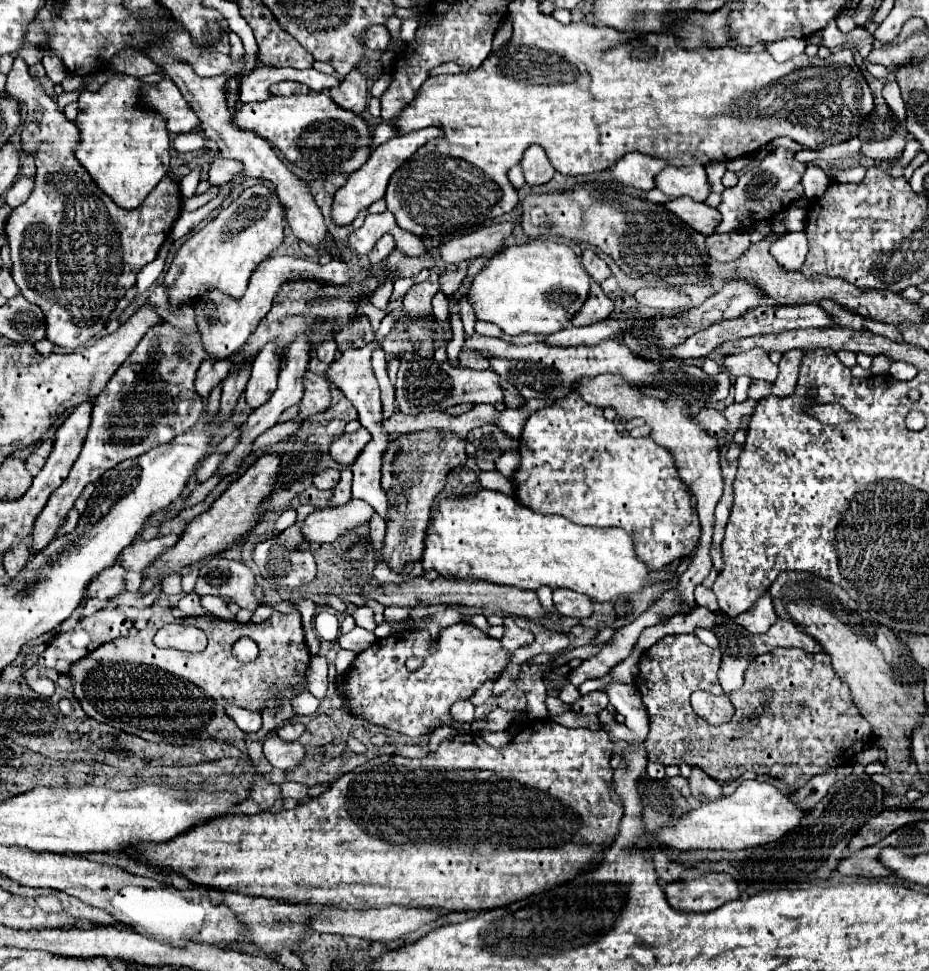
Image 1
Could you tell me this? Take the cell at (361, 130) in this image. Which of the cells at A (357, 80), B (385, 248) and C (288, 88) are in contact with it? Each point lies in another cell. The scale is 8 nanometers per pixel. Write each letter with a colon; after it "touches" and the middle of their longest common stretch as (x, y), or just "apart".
A: touches (341, 106)
B: apart
C: touches (290, 94)

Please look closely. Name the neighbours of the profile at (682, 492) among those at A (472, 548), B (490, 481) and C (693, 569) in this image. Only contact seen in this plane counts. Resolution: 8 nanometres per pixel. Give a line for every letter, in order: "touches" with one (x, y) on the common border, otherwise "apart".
A: touches (588, 525)
B: touches (513, 486)
C: touches (684, 483)

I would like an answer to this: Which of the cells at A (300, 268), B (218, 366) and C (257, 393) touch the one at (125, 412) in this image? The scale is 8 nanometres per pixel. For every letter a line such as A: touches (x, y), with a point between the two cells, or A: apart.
A: touches (202, 342)
B: touches (195, 381)
C: apart

